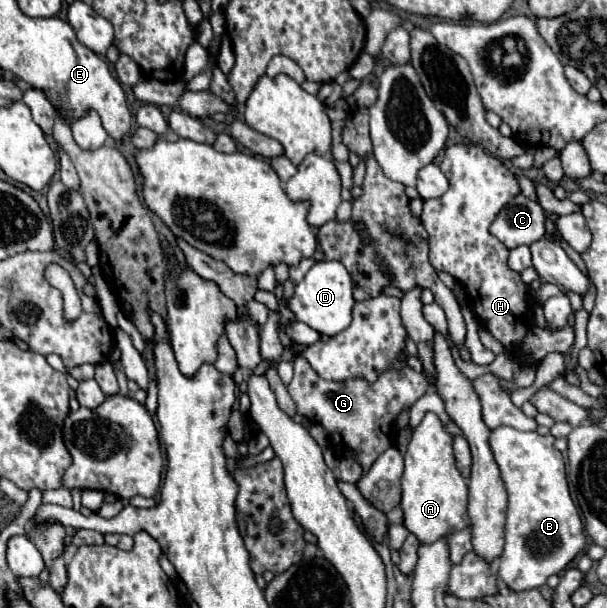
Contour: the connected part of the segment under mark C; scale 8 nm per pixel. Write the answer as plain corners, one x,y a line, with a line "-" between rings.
517,194
499,212
489,232
509,250
521,244
533,244
545,236
545,210
539,202

